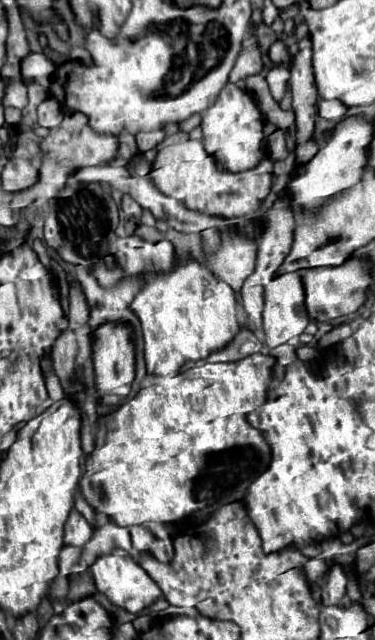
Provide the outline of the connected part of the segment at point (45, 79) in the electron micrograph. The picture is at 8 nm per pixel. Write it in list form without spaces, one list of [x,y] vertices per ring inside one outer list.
[[[33,53],[33,55],[29,55],[29,59],[25,59],[25,63],[21,63],[21,71],[25,71],[25,79],[33,79],[35,83],[49,89],[49,85],[53,81],[55,65],[45,55]]]

